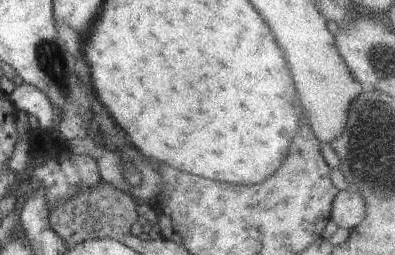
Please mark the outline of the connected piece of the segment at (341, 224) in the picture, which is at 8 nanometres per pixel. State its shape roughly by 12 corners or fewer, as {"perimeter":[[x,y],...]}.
{"perimeter":[[338,191],[331,218],[338,228],[364,219],[364,194]]}

